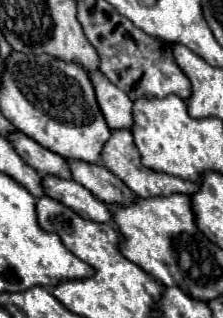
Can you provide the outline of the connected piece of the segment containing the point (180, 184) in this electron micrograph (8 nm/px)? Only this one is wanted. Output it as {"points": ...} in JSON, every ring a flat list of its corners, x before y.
{"points":[[112,129,110,139,104,143,100,155,102,155,102,165,108,171,112,171,118,179,122,179,138,197,146,197,146,195,170,195,170,191,192,195,192,193,198,191,198,185,192,183,192,181,186,181,182,177,160,173,160,171,152,171,152,169,144,167,140,163,140,155,138,155,136,147,132,145,132,135,130,135,128,129]]}

